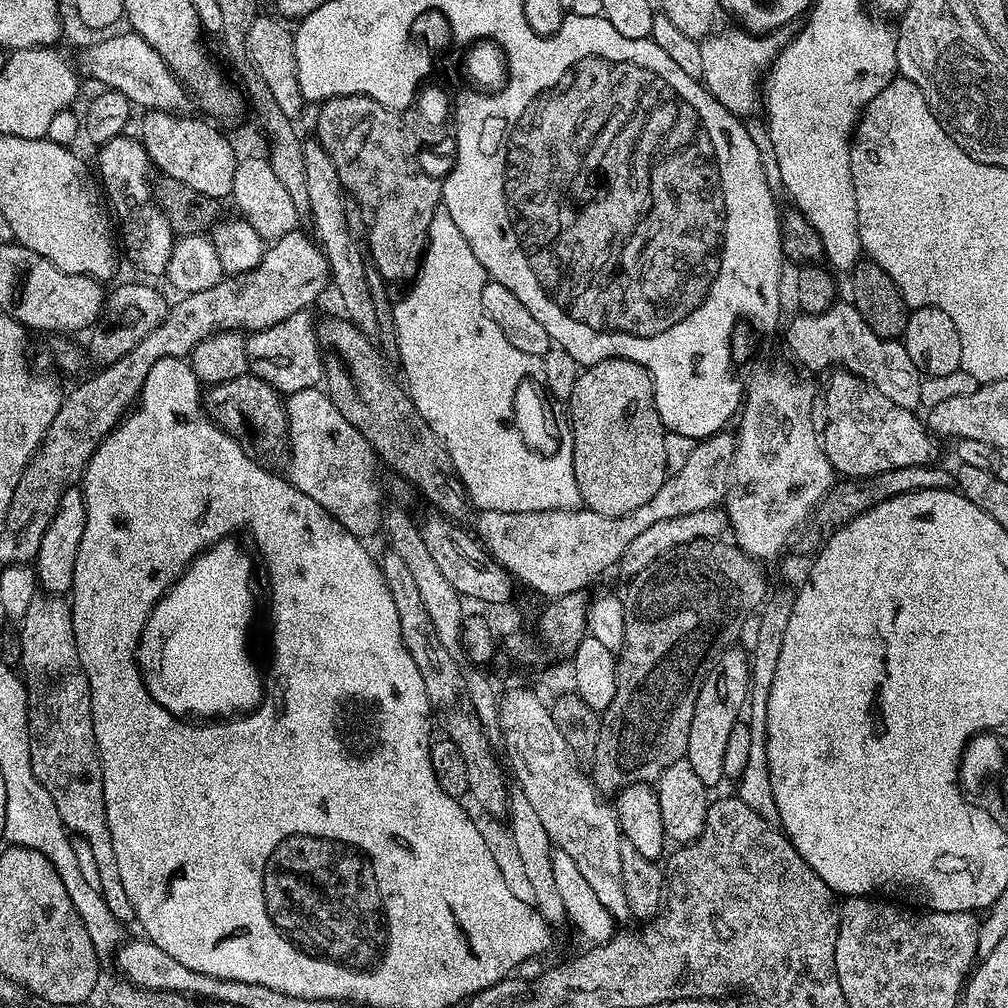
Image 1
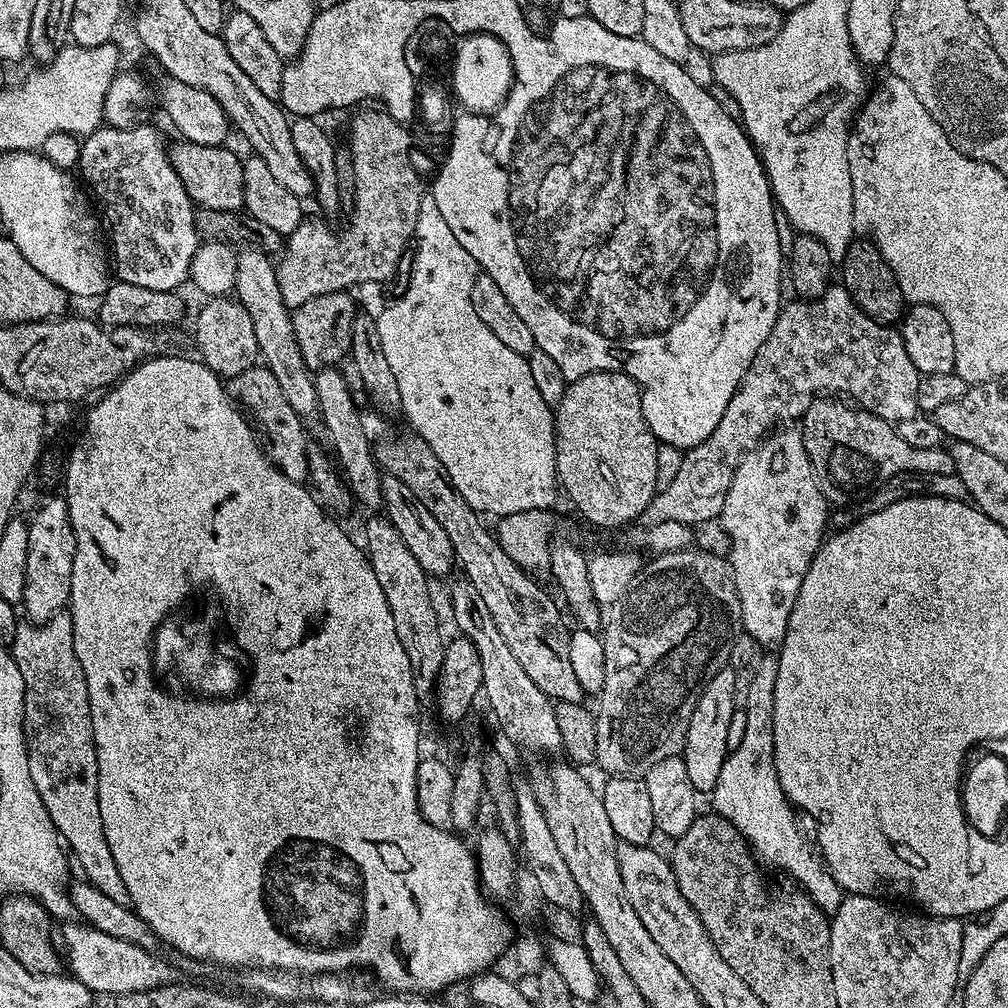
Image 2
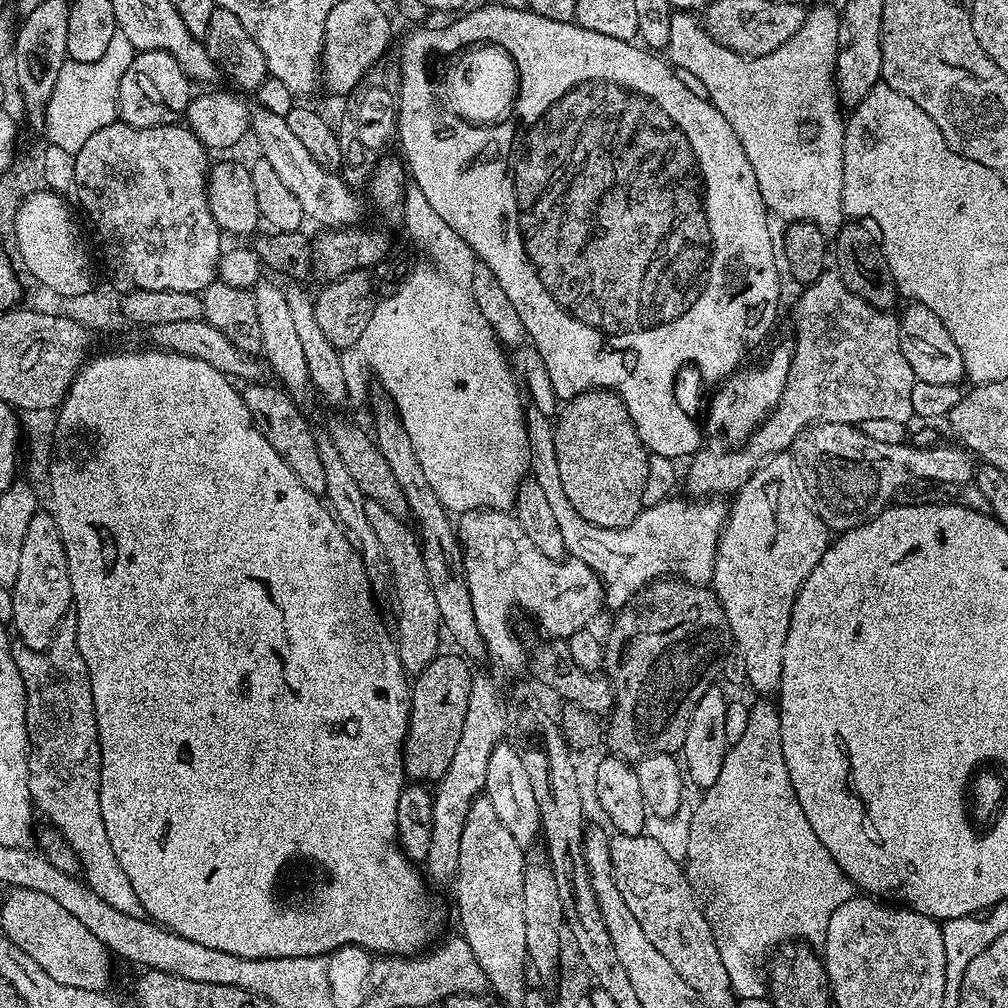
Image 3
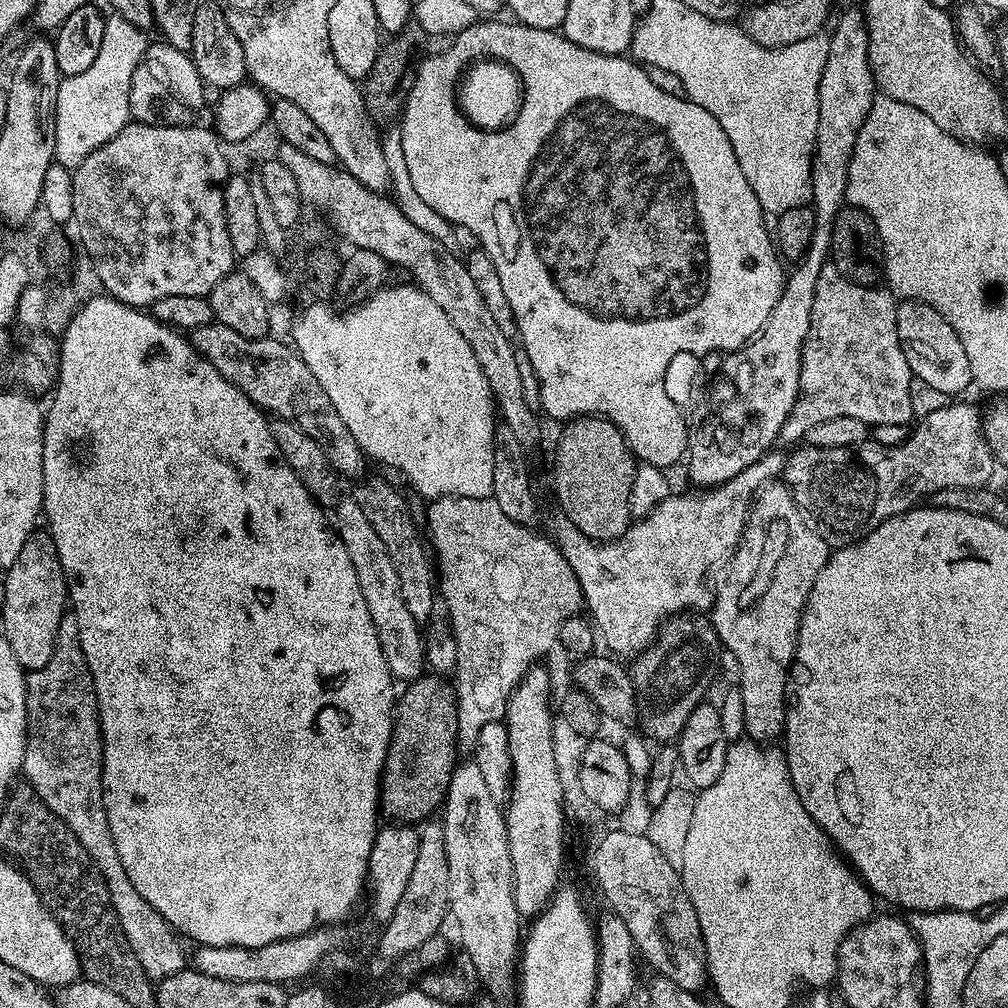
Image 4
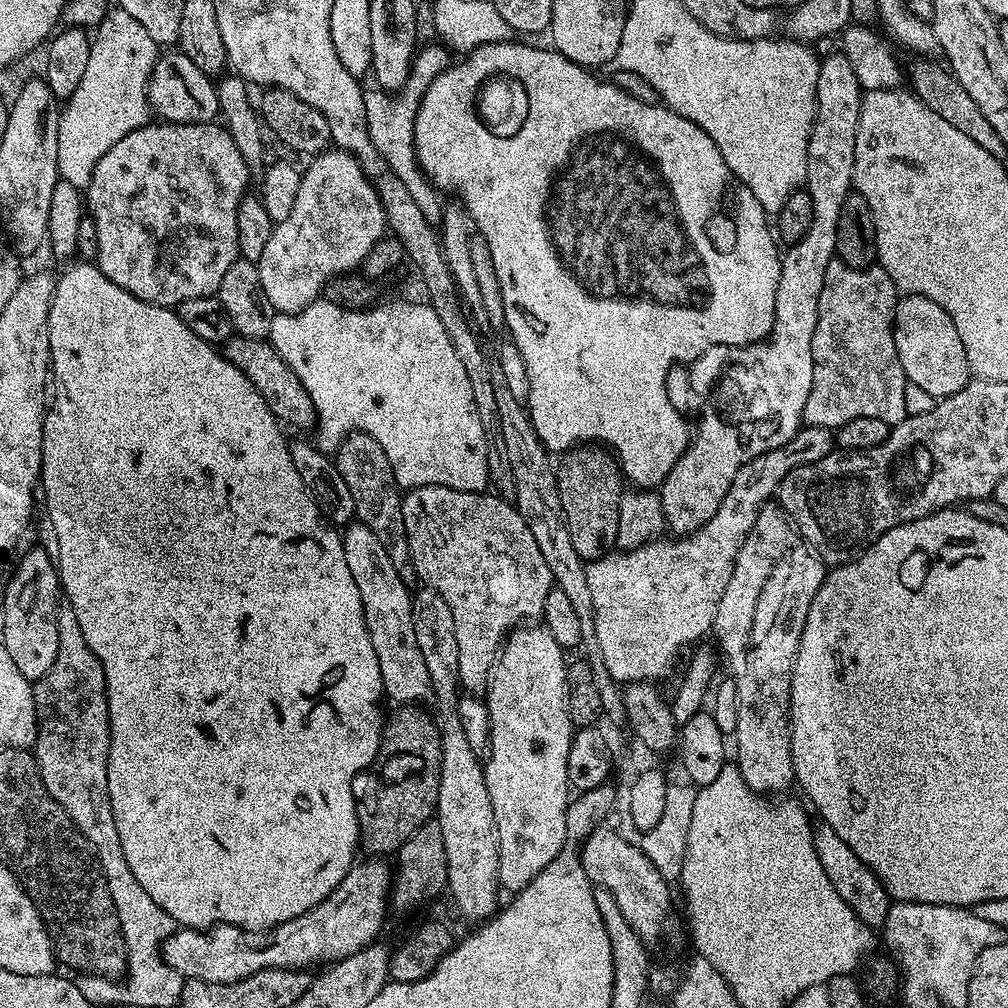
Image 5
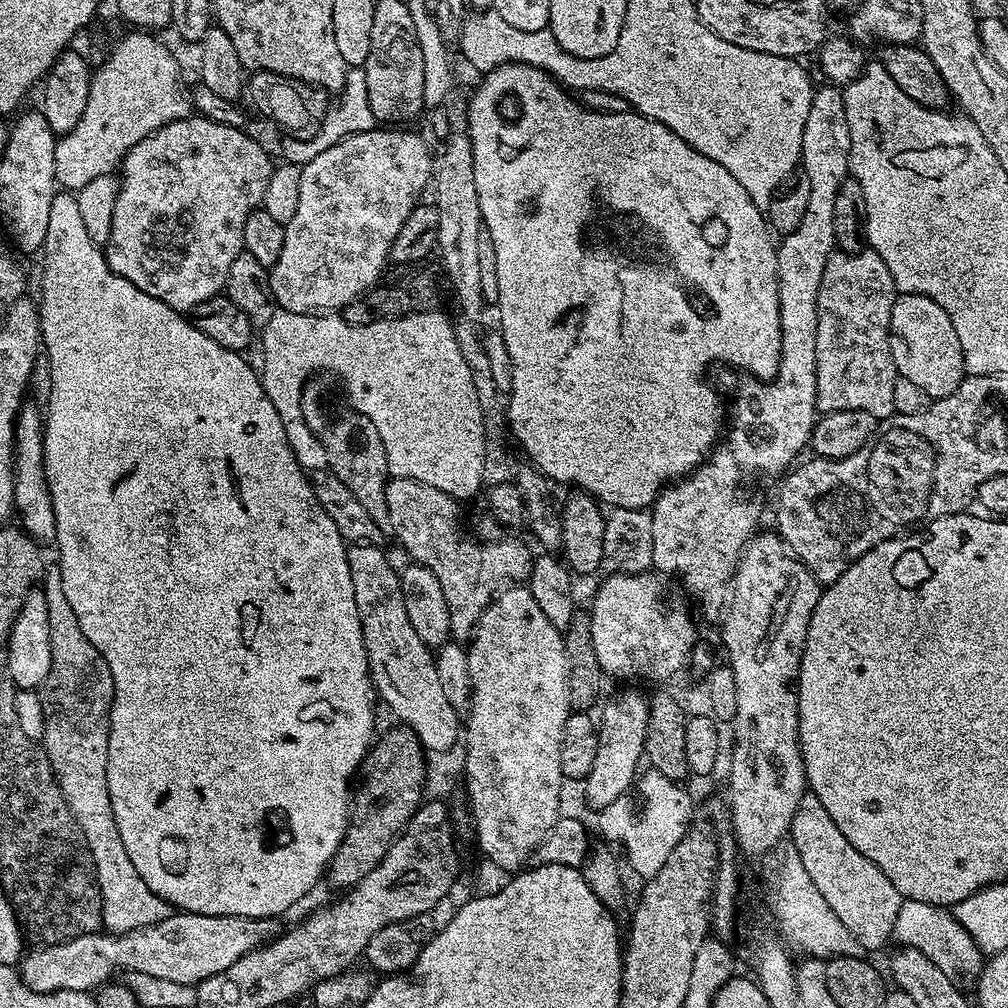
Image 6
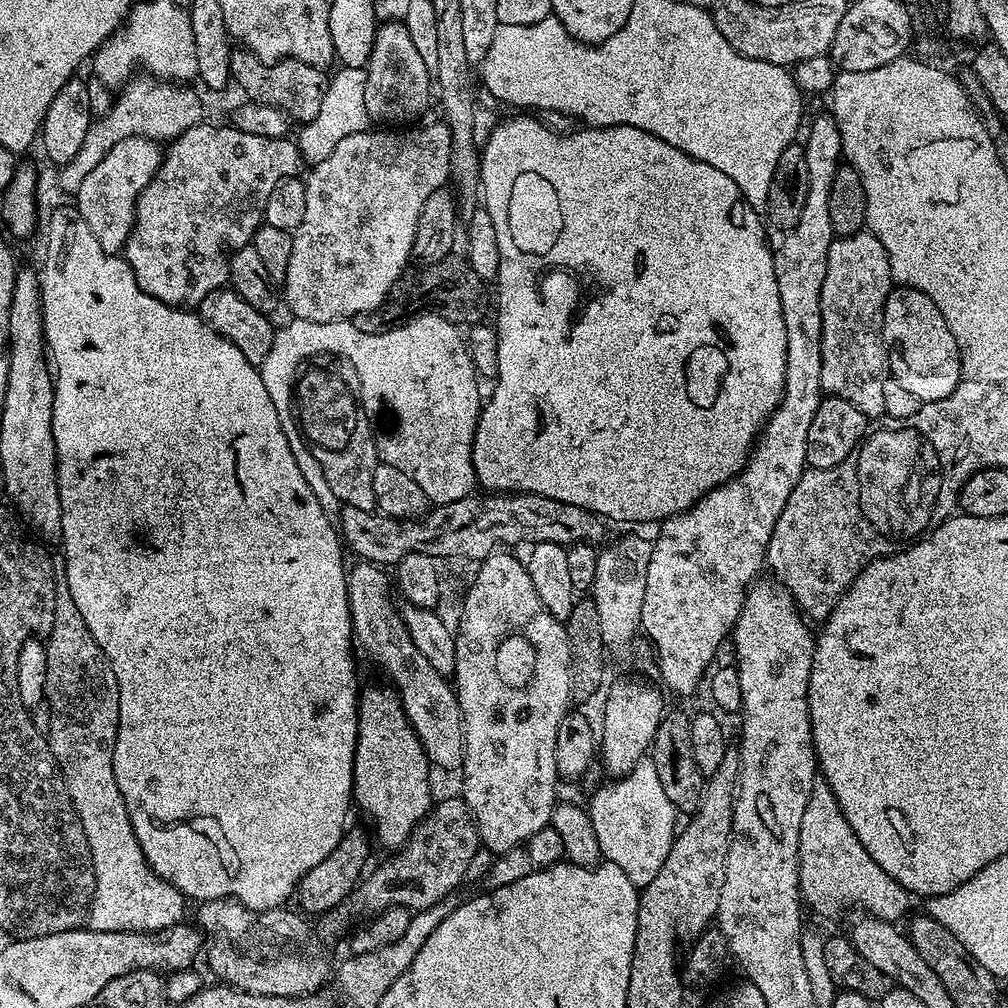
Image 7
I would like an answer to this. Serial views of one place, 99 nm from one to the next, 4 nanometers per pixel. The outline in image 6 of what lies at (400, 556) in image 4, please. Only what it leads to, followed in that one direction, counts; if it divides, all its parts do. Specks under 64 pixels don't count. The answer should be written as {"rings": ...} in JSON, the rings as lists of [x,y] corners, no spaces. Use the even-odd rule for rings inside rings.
{"rings":[[[318,382],[306,384],[300,398],[299,411],[306,418],[312,433],[326,446],[327,471],[336,475],[342,486],[346,486],[346,490],[350,490],[350,494],[358,498],[366,514],[374,518],[381,530],[390,529],[390,514],[386,508],[386,486],[390,479],[386,446],[382,446],[382,438],[378,438],[378,430],[374,430],[374,424],[347,403],[328,403],[330,394]]]}

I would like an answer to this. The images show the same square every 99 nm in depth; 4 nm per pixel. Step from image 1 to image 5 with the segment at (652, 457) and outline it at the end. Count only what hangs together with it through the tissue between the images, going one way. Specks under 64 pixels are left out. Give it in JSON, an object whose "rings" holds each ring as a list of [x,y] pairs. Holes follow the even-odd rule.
{"rings":[[[577,446],[563,453],[556,471],[557,490],[561,498],[566,530],[570,532],[571,543],[585,562],[600,560],[616,548],[618,538],[618,506],[626,491],[626,481],[616,462],[615,455],[603,446]]]}

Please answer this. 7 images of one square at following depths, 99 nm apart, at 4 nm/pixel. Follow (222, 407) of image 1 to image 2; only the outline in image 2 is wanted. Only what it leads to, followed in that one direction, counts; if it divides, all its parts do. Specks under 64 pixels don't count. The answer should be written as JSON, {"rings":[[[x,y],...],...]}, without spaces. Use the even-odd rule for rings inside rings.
{"rings":[[[257,366],[250,370],[242,370],[242,374],[234,374],[227,377],[226,387],[228,395],[234,401],[237,408],[244,413],[252,431],[256,433],[256,439],[260,441],[260,448],[264,456],[278,471],[286,474],[290,482],[304,484],[308,480],[308,436],[304,433],[305,421],[286,402],[286,394],[282,394],[282,386],[278,386],[278,378],[270,374],[270,370],[263,366]]]}

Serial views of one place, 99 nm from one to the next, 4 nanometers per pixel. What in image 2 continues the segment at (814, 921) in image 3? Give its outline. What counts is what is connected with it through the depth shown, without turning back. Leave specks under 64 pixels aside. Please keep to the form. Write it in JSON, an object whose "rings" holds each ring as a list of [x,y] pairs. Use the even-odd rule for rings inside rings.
{"rings":[[[775,655],[772,656],[764,656],[760,661],[756,664],[756,673],[752,676],[752,681],[748,684],[748,689],[743,689],[742,692],[742,707],[744,709],[744,713],[746,714],[746,726],[742,733],[742,742],[738,742],[738,746],[734,746],[730,749],[727,758],[722,762],[722,774],[718,774],[718,782],[714,787],[712,787],[712,791],[710,793],[710,799],[712,799],[712,804],[714,807],[715,815],[722,817],[724,820],[728,820],[731,822],[737,830],[741,834],[743,834],[744,839],[747,840],[749,849],[754,853],[757,861],[761,865],[767,866],[769,864],[772,868],[777,868],[780,872],[785,872],[788,876],[793,876],[795,883],[799,885],[803,891],[808,893],[808,896],[812,901],[817,904],[817,906],[823,910],[823,912],[827,912],[829,914],[836,912],[838,910],[838,906],[840,905],[842,899],[842,890],[838,886],[838,882],[834,882],[834,878],[830,874],[830,870],[824,864],[824,859],[821,858],[819,851],[810,843],[809,837],[808,840],[804,837],[804,832],[800,829],[800,824],[796,821],[796,816],[798,817],[797,809],[792,807],[791,802],[786,798],[786,794],[782,790],[782,782],[778,782],[778,770],[774,766],[774,682],[778,682],[778,659]]]}

